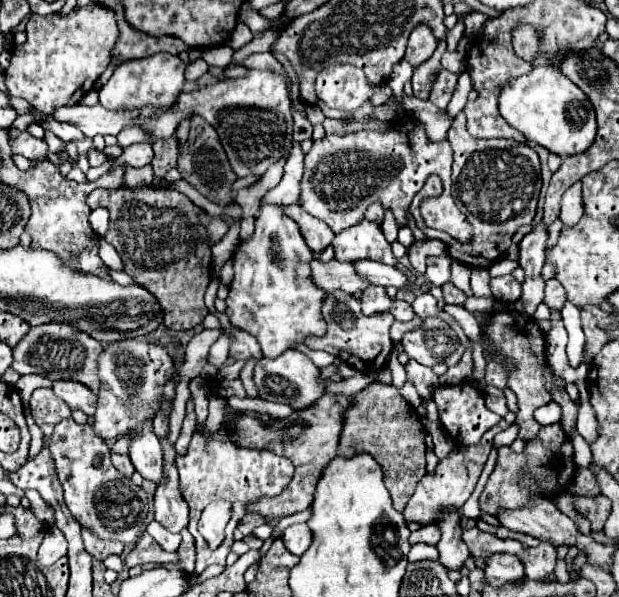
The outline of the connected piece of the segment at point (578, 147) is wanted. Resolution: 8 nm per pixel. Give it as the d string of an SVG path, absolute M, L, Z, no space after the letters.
M537 66L531 72L507 82L499 94L499 114L527 140L547 148L557 156L585 152L597 134L595 110L587 96L551 66Z

